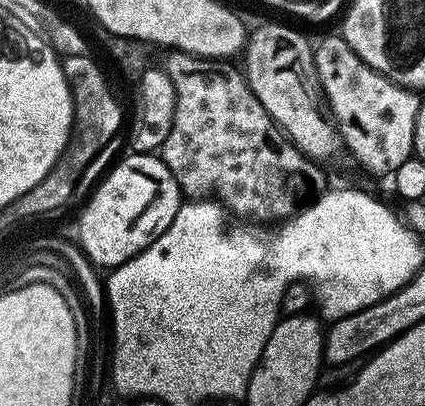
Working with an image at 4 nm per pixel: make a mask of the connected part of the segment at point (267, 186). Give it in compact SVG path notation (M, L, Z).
M186 54L172 57L165 64L165 71L174 84L175 114L169 138L165 138L161 149L161 158L165 166L169 166L184 197L191 200L214 198L236 217L251 222L282 222L300 211L304 202L324 191L323 172L319 169L322 167L316 161L307 159L281 129L273 126L271 115L253 94L246 75L231 65L234 63L204 60Z

